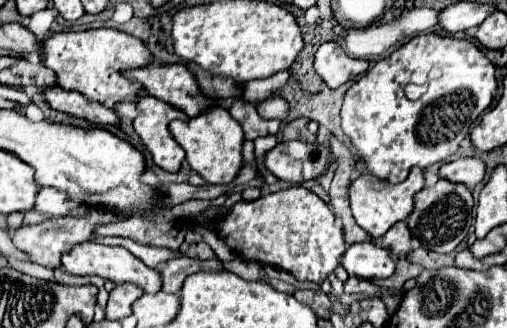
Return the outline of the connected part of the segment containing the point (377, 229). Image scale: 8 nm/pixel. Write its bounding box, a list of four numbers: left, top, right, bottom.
[349,168,425,240]

